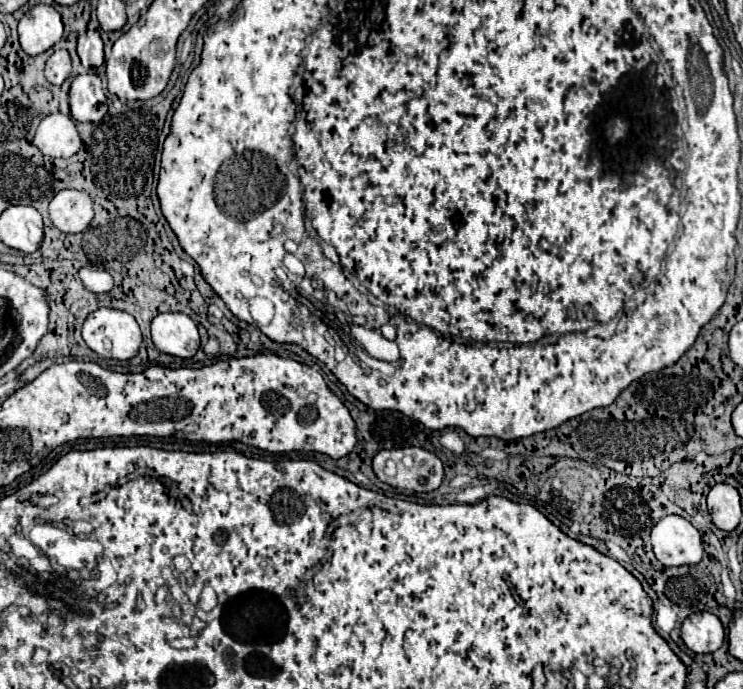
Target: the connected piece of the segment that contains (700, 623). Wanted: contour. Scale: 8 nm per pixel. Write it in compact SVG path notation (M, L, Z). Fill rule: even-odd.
M701 611L683 621L681 639L695 653L713 653L723 645L725 629L719 617L709 611Z

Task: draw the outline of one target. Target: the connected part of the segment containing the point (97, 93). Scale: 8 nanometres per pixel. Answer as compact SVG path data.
M95 73L77 75L69 89L69 107L75 121L97 123L107 113L107 97Z

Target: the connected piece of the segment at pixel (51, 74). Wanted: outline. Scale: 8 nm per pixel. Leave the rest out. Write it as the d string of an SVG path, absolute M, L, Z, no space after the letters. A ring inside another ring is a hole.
M57 49L45 67L45 77L53 85L61 85L71 75L71 57L65 49Z

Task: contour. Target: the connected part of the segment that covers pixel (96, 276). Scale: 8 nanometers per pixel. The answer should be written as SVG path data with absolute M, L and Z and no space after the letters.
M91 266L83 267L83 269L79 269L79 277L89 291L103 293L113 287L113 279L104 269L95 269Z

